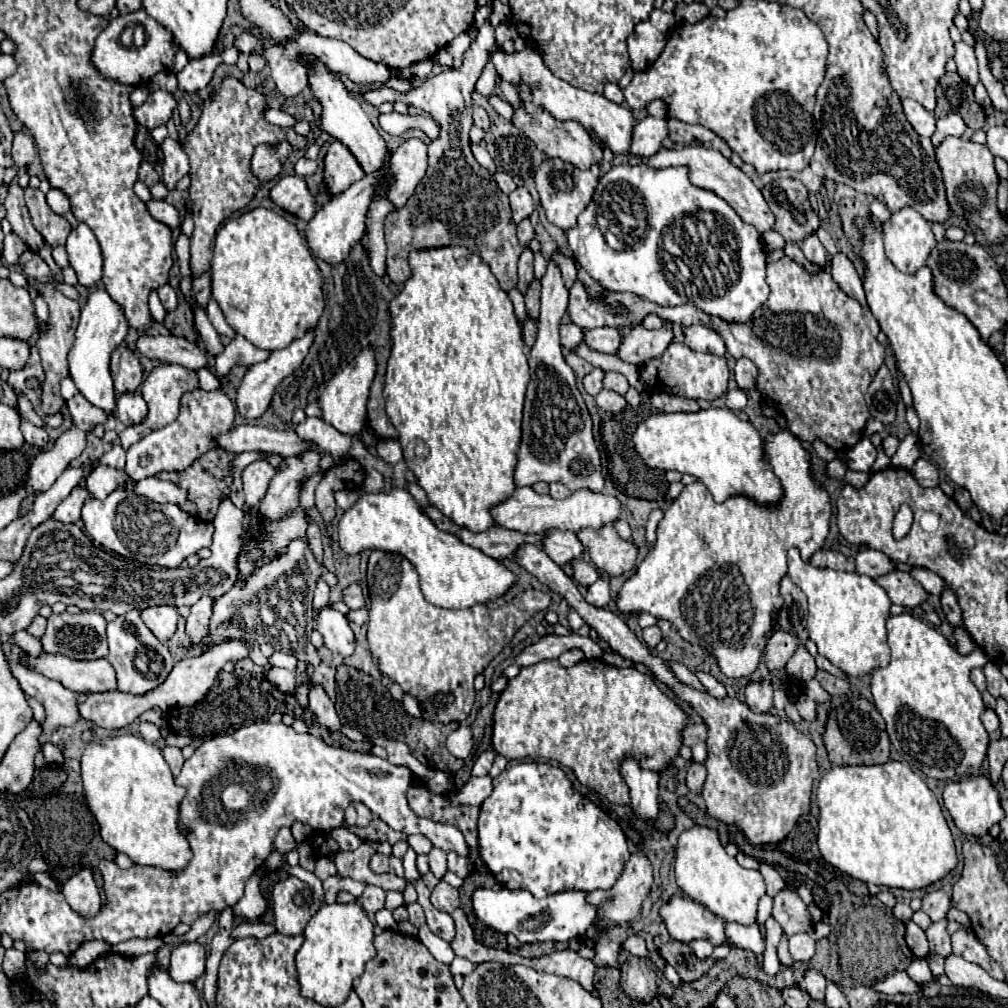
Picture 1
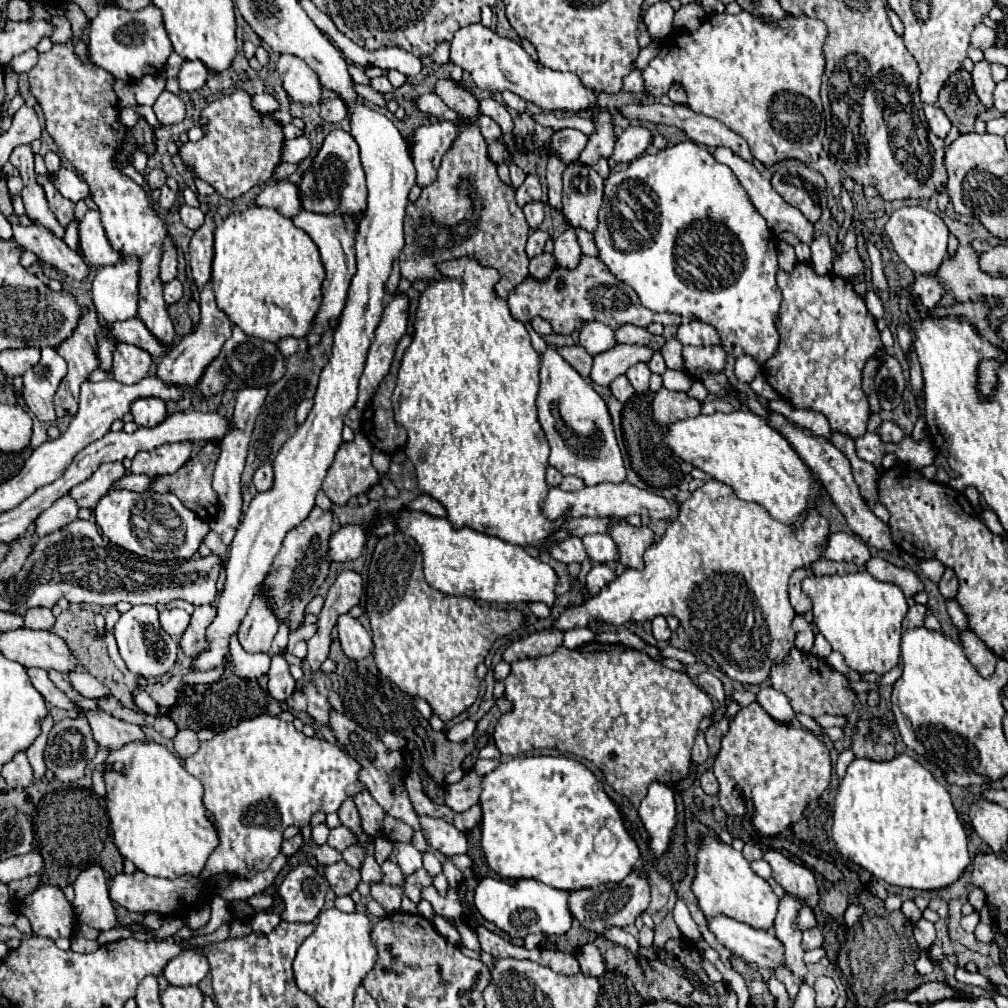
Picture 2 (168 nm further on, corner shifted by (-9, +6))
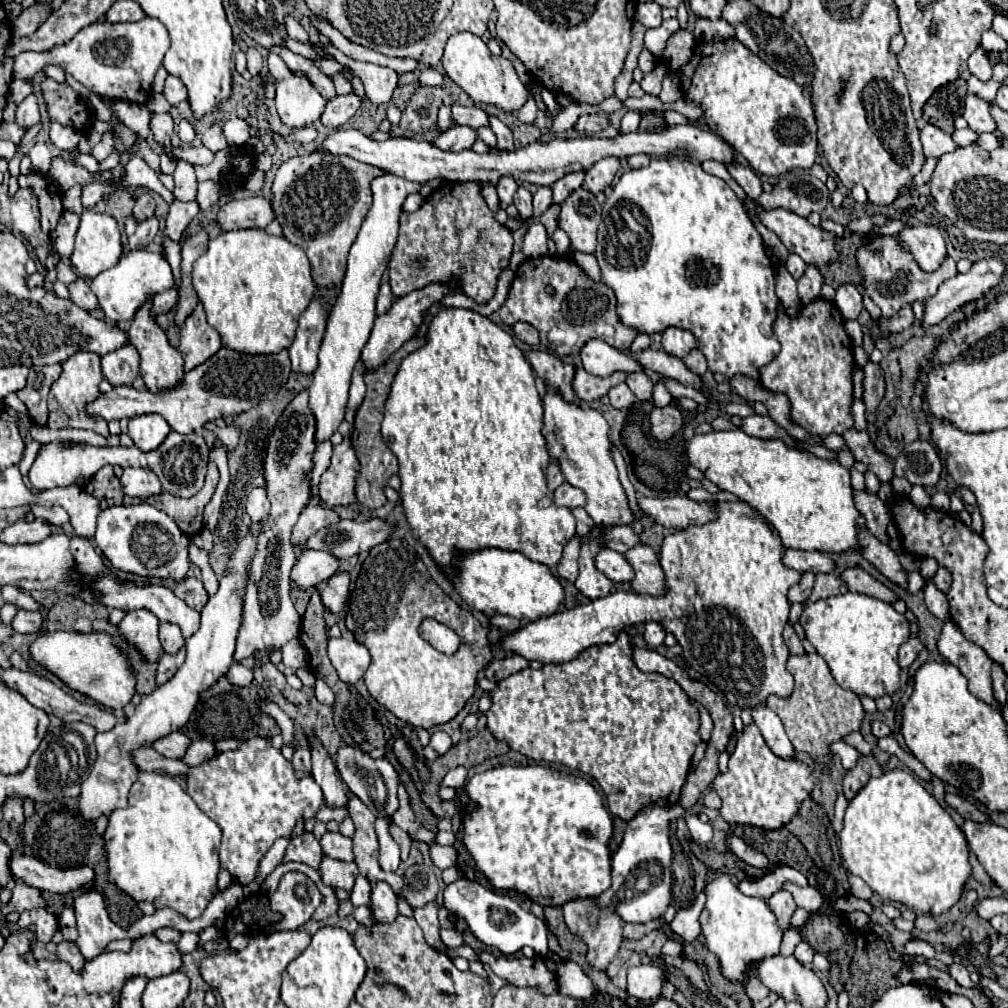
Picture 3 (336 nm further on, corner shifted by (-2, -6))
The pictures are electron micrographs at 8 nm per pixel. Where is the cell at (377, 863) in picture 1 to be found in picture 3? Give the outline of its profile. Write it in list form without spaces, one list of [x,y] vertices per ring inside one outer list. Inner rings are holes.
[[[377,882],[371,892],[371,910],[377,922],[389,924],[397,918],[397,896],[387,882]]]

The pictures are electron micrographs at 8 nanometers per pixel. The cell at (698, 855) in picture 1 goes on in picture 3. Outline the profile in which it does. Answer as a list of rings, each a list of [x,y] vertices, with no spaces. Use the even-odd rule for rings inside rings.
[[[721,874],[719,878],[707,882],[705,892],[707,892],[707,904],[699,920],[703,936],[707,940],[707,948],[717,954],[721,964],[721,974],[727,980],[745,982],[755,964],[759,964],[769,956],[779,954],[783,930],[779,928],[777,918],[767,906],[767,902],[761,898],[751,898],[741,894],[735,882],[727,874]]]

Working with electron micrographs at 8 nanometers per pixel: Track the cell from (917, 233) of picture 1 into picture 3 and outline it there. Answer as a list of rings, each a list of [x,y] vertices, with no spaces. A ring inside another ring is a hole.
[[[911,226],[899,234],[901,242],[913,250],[917,264],[925,272],[935,272],[947,258],[945,240],[933,226]]]

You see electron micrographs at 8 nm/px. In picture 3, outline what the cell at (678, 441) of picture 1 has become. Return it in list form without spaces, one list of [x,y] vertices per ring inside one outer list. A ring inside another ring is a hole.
[[[743,430],[699,434],[689,442],[687,456],[689,462],[699,470],[703,470],[705,476],[711,482],[715,482],[721,490],[739,496],[743,502],[747,502],[751,508],[763,514],[763,518],[775,526],[783,546],[795,550],[817,550],[825,554],[861,550],[859,530],[865,528],[865,518],[855,508],[849,468],[845,468],[839,460],[821,460],[811,452],[787,446],[779,438],[761,440],[745,434]]]

